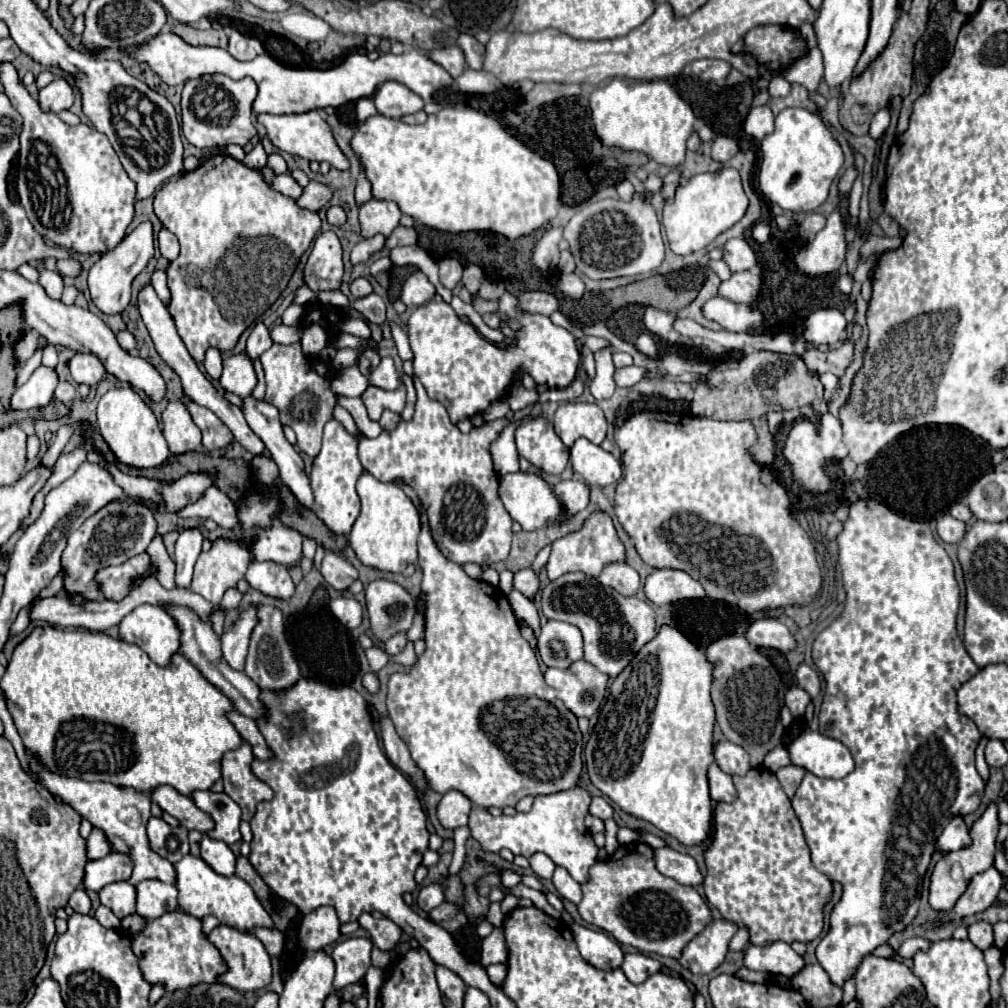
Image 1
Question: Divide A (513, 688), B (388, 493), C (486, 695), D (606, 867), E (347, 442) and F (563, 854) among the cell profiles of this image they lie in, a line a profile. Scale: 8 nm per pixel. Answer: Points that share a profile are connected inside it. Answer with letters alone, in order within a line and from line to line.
A C
B
D
E
F

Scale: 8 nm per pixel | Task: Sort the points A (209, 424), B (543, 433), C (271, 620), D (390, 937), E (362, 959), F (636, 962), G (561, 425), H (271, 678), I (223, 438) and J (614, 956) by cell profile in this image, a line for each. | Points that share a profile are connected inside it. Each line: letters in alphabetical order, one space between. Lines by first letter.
A I
B
C H
D
E
F
G
J

